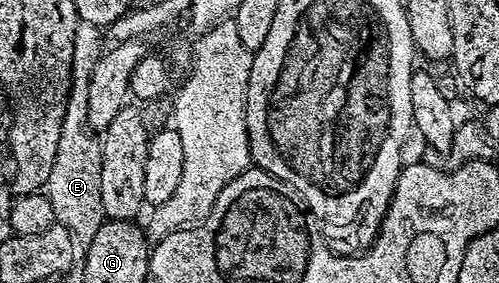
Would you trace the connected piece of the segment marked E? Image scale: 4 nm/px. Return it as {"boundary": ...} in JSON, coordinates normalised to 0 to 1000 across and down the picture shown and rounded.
{"boundary":[[[146,272],[130,367],[116,534],[110,544],[108,590],[92,654],[92,689],[108,739],[114,788],[132,799],[164,862],[184,852],[188,827],[212,784],[204,742],[202,678],[202,530],[206,512],[176,449],[176,367],[176,272]]]}

